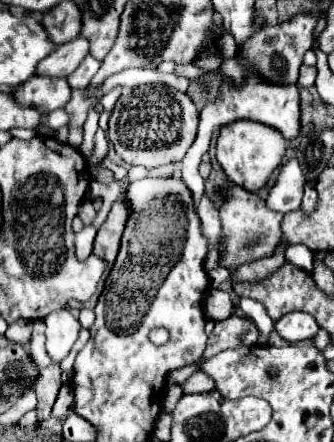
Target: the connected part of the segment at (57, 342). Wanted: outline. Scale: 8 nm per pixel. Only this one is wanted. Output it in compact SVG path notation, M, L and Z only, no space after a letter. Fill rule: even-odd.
M70 310L50 312L44 322L46 322L46 352L54 364L60 364L68 356L70 348L78 338L80 322L74 318Z

